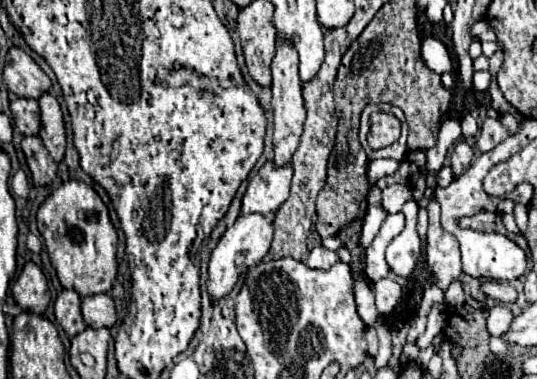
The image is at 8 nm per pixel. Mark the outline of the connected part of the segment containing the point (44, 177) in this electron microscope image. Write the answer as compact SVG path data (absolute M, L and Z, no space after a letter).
M23 137L21 149L23 149L27 165L31 169L33 183L49 185L57 173L57 163L49 155L49 151L45 151L45 145L41 143L41 139L39 137Z

